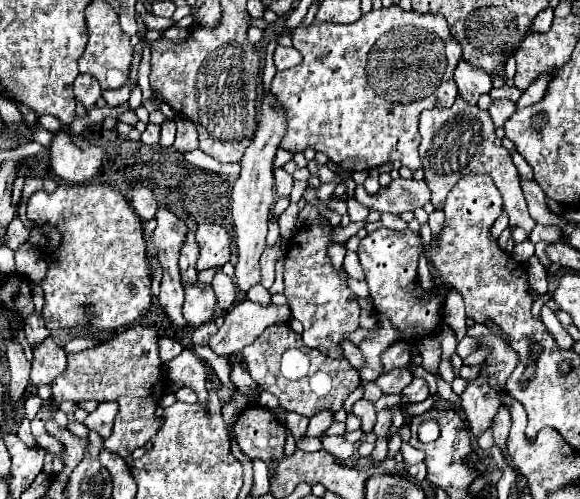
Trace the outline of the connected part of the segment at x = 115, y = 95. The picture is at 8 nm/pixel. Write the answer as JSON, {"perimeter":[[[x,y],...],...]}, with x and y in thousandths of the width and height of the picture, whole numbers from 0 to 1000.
{"perimeter":[[[219,164],[219,168],[209,172],[205,180],[181,180],[181,184],[178,184],[178,196],[184,200],[188,212],[202,212],[202,208],[212,208],[212,204],[222,200],[226,180],[229,180],[229,168]]]}

